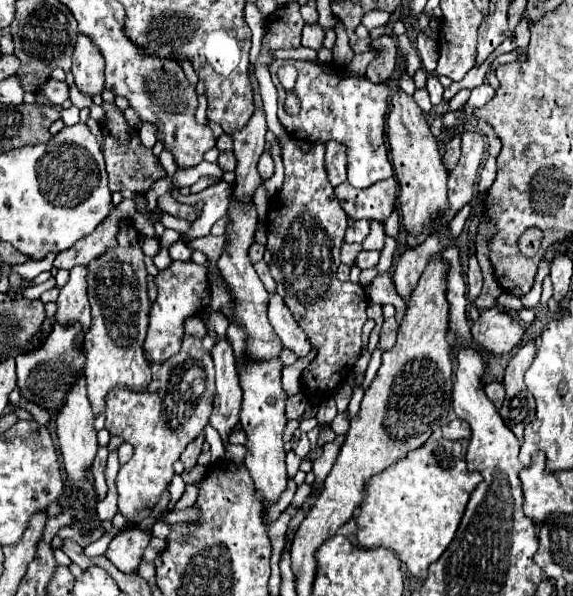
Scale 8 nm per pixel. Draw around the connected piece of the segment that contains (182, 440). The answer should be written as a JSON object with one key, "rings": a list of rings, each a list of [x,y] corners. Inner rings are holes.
{"rings":[[[183,336],[183,346],[177,356],[171,356],[169,360],[161,364],[151,364],[153,378],[145,392],[133,392],[129,388],[119,388],[117,392],[111,392],[105,398],[105,428],[109,430],[111,436],[123,436],[125,442],[129,442],[135,452],[127,464],[119,468],[117,476],[117,490],[119,490],[119,512],[131,522],[137,524],[143,518],[149,516],[151,506],[155,506],[167,490],[171,478],[173,478],[173,462],[179,460],[181,452],[185,446],[197,438],[197,434],[205,428],[209,422],[211,410],[213,410],[213,396],[215,396],[215,368],[213,368],[213,358],[211,354],[203,348],[201,338]]]}

